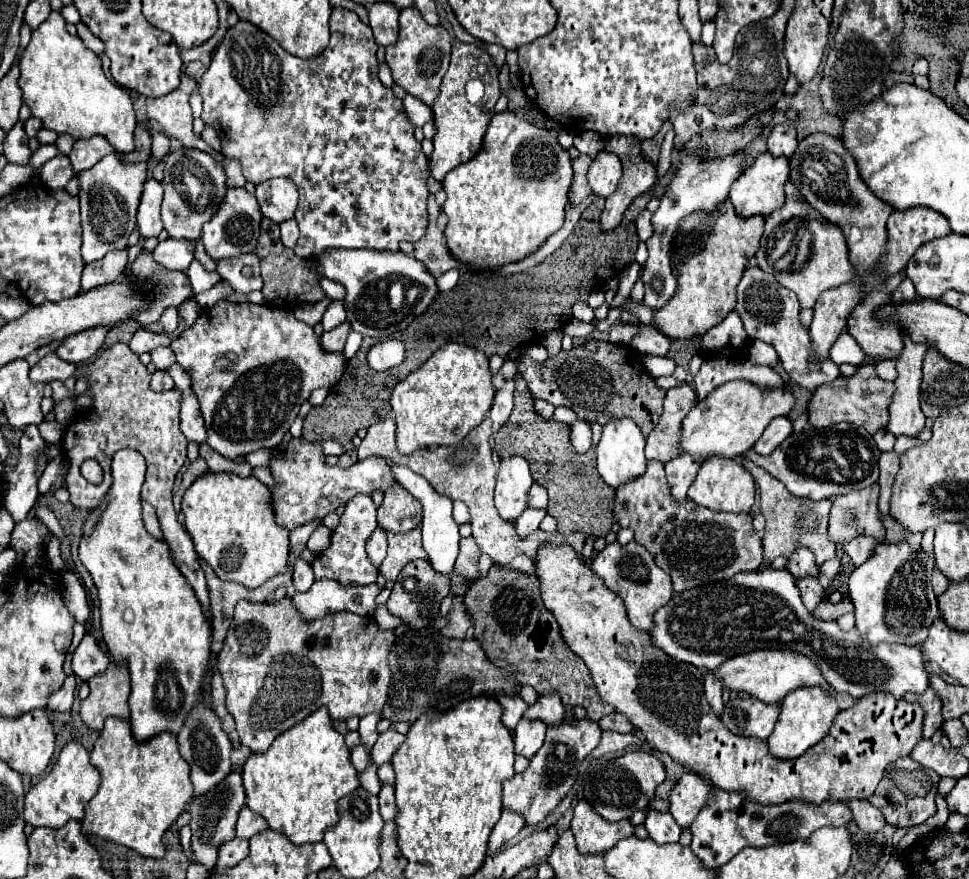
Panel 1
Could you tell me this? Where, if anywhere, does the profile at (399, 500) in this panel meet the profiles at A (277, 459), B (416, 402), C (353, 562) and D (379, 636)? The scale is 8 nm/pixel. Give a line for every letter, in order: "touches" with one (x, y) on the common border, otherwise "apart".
A: touches (389, 487)
B: apart
C: touches (376, 518)
D: apart

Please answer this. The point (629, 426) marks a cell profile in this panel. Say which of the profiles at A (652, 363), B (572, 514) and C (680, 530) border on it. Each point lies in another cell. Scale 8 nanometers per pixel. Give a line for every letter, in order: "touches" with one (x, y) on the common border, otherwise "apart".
A: apart
B: touches (598, 472)
C: touches (634, 478)

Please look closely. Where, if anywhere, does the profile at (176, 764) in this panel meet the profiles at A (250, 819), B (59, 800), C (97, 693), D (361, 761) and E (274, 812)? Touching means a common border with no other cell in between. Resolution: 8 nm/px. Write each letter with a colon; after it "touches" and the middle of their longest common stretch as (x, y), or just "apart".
A: apart
B: touches (99, 783)
C: touches (109, 717)
D: apart
E: apart

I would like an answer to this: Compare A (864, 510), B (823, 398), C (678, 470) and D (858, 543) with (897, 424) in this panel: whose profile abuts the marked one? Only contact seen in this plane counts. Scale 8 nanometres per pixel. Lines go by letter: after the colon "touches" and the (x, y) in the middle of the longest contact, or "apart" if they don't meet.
A: apart
B: touches (889, 404)
C: apart
D: apart

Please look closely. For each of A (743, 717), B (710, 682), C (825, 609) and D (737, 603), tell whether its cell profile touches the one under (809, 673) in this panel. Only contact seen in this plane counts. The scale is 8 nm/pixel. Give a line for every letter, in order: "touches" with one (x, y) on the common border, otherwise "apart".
A: touches (763, 700)
B: touches (717, 678)
C: apart
D: touches (782, 649)

